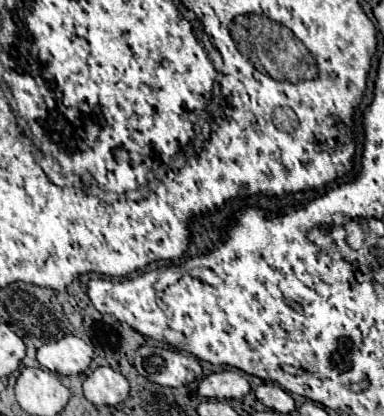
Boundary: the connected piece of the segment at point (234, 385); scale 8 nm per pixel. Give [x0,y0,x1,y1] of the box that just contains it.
[198,370,250,400]

